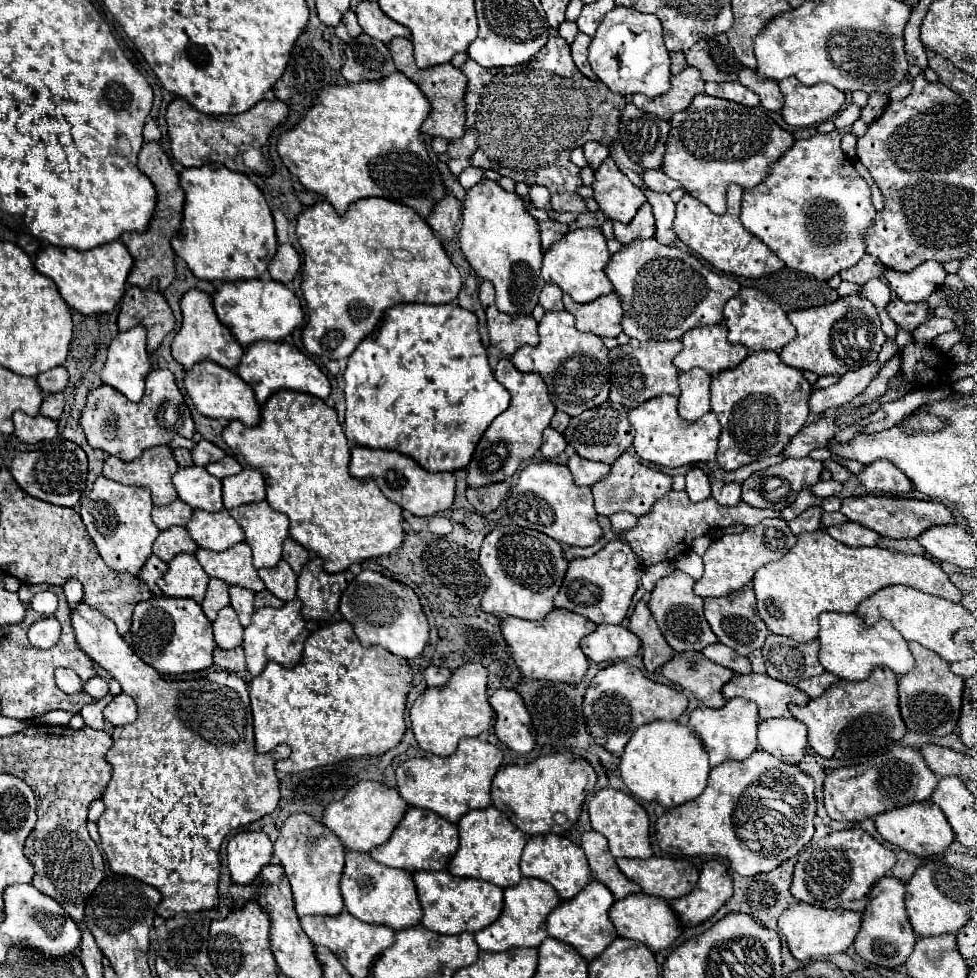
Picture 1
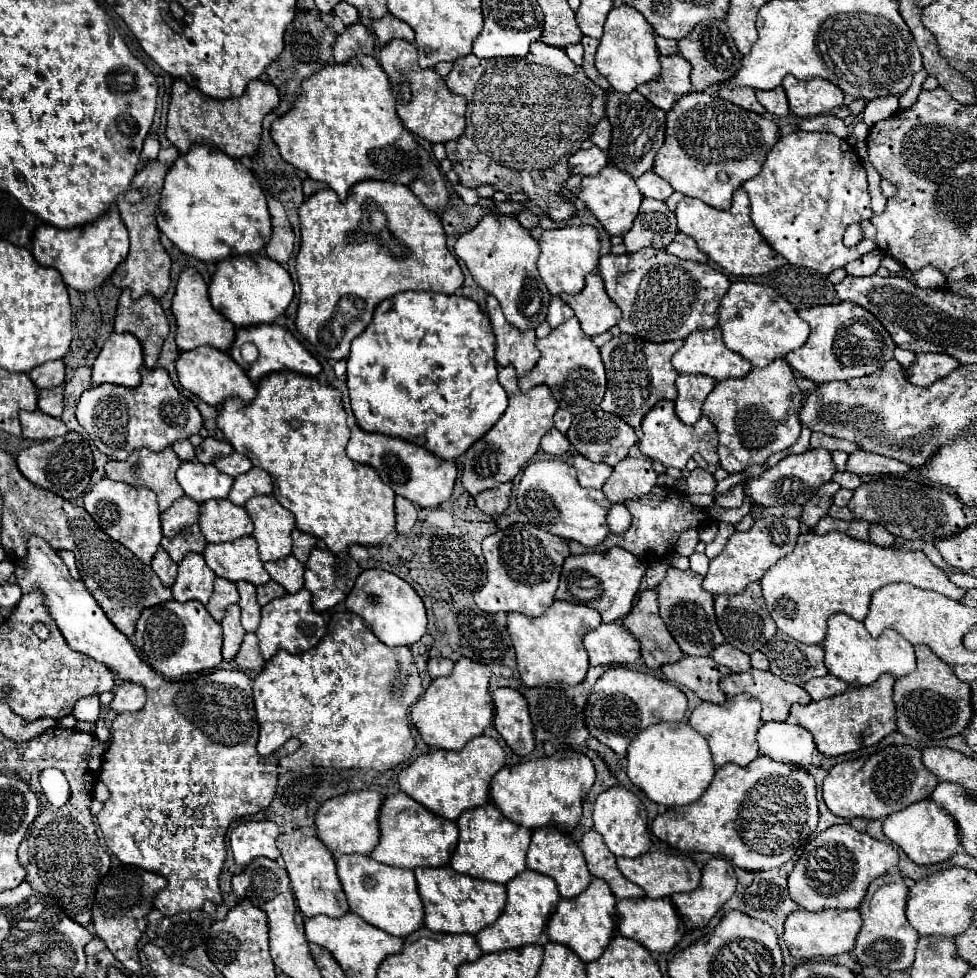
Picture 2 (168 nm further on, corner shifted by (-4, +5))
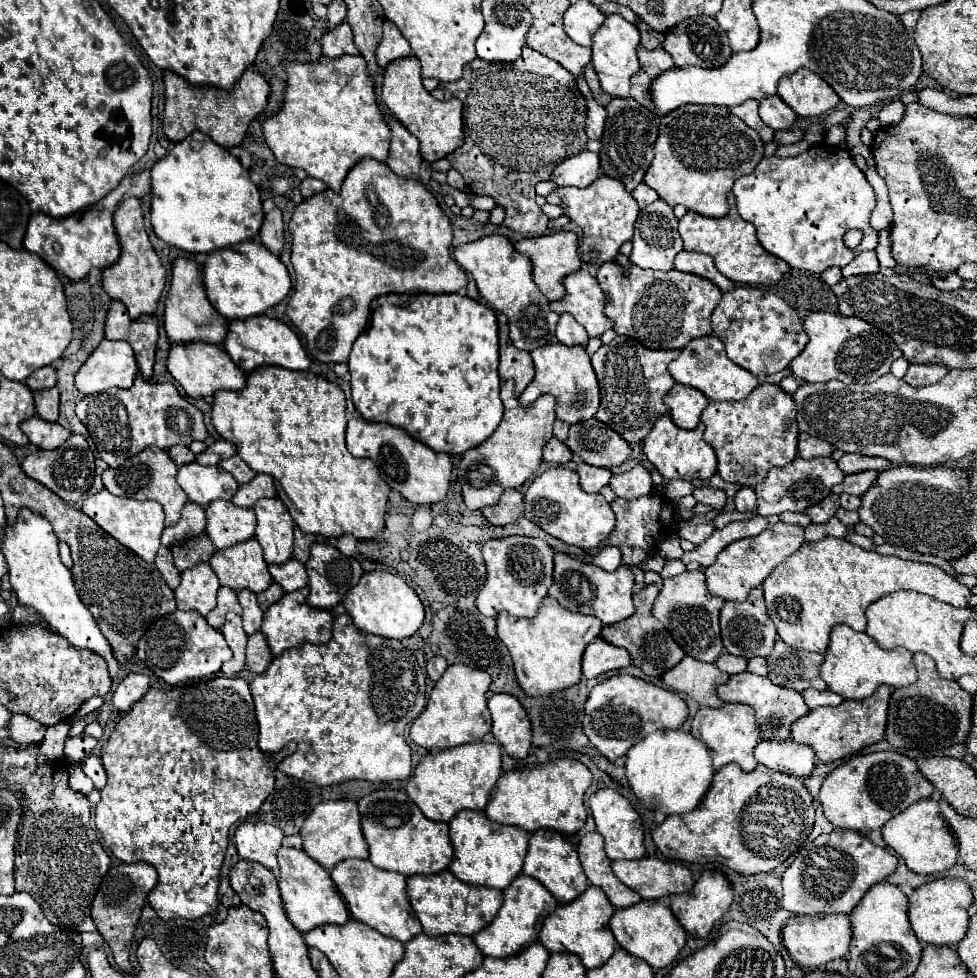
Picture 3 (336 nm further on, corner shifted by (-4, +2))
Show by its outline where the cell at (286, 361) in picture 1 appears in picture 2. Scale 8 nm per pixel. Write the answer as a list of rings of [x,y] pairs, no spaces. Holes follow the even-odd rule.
[[[262,323],[262,327],[244,327],[244,329],[238,329],[236,331],[236,339],[234,339],[232,347],[230,347],[230,355],[234,359],[238,359],[238,365],[246,371],[246,375],[254,383],[258,383],[268,373],[284,371],[284,369],[290,369],[290,371],[296,371],[296,373],[304,373],[304,375],[310,375],[310,377],[316,377],[322,371],[320,363],[308,353],[308,349],[286,327],[280,327],[276,323]],[[246,341],[250,341],[250,343],[254,343],[258,347],[258,359],[254,363],[246,363],[240,357],[240,347]]]

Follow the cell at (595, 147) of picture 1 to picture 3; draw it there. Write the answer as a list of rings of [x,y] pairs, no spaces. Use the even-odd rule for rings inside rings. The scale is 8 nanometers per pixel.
[[[584,150],[580,154],[574,154],[572,158],[560,162],[552,172],[552,182],[558,186],[574,186],[574,188],[586,188],[590,182],[594,182],[600,176],[598,166],[598,154]]]

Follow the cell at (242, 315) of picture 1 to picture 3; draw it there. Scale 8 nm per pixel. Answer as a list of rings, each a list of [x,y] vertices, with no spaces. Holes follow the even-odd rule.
[[[248,240],[226,250],[216,250],[208,256],[204,266],[204,286],[210,304],[224,318],[246,320],[252,316],[266,314],[270,308],[282,302],[292,288],[292,280],[278,256],[266,250],[260,242]]]

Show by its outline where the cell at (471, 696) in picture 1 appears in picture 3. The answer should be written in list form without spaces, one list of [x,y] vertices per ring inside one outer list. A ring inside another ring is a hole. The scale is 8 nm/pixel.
[[[466,664],[448,666],[442,678],[434,684],[424,712],[420,712],[420,716],[412,722],[412,742],[436,752],[482,740],[482,736],[490,732],[490,714],[486,708],[486,692],[490,682],[490,674],[482,670],[470,668]]]

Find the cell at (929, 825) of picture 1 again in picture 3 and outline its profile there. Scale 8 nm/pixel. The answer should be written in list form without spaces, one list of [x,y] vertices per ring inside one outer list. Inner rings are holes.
[[[934,798],[918,800],[902,814],[890,818],[882,828],[882,838],[888,848],[892,848],[896,854],[900,854],[906,862],[906,866],[916,874],[938,874],[956,864],[958,858],[958,846],[954,842],[954,836],[942,818],[940,806]]]

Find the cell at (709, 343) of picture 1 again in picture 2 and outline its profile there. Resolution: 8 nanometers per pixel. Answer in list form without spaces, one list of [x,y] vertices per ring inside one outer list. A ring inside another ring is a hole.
[[[718,327],[714,329],[706,329],[706,331],[696,331],[690,337],[684,339],[684,345],[680,351],[674,353],[672,357],[672,365],[678,373],[684,375],[708,375],[714,381],[724,381],[724,379],[740,379],[746,377],[752,367],[750,363],[746,363],[742,359],[742,355],[732,353],[724,343],[722,343],[722,333],[718,331]]]

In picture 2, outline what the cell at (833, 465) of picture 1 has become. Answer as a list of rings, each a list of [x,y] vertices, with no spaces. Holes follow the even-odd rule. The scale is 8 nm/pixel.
[[[842,471],[842,473],[836,473],[834,475],[834,481],[840,485],[840,487],[844,487],[844,489],[858,489],[860,487],[860,483],[862,483],[862,477],[860,475],[856,475],[856,473],[848,473],[848,471]]]

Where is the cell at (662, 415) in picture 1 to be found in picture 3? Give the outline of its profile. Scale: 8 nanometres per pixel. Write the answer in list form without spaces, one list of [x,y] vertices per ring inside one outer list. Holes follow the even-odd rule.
[[[666,414],[658,418],[658,422],[654,422],[654,428],[642,442],[642,452],[666,480],[680,478],[680,480],[692,482],[696,478],[712,478],[716,474],[716,454],[702,434],[704,434],[702,424],[694,430],[682,430]]]

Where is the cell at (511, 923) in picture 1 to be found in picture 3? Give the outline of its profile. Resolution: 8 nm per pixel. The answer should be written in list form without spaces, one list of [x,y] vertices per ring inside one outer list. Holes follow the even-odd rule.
[[[518,874],[512,884],[504,890],[504,904],[498,910],[496,918],[478,934],[474,934],[474,942],[480,948],[484,956],[492,958],[506,958],[510,954],[520,952],[526,944],[534,942],[538,938],[538,930],[542,920],[556,910],[558,902],[554,902],[552,894],[538,882],[536,878],[530,878],[526,874]]]

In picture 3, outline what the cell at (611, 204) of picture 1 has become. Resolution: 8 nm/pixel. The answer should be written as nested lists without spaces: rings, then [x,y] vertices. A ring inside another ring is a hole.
[[[606,174],[598,176],[586,188],[558,188],[546,196],[546,202],[562,206],[564,214],[568,214],[572,222],[584,230],[584,238],[580,240],[580,258],[584,264],[612,262],[618,248],[632,240],[632,226],[640,212],[638,202],[634,202],[632,194],[622,186],[622,182],[616,178],[606,178]]]

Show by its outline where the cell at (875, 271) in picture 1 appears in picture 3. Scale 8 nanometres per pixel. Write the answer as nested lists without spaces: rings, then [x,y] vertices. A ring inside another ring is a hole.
[[[870,250],[870,252],[862,252],[858,254],[850,264],[846,264],[842,268],[842,274],[844,276],[858,276],[858,274],[874,274],[878,272],[878,258],[876,258],[876,252]]]

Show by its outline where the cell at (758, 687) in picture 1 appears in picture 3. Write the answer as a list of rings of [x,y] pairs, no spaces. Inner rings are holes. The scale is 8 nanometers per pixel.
[[[742,672],[738,676],[730,676],[730,680],[722,686],[718,686],[718,696],[724,702],[742,702],[750,704],[756,710],[756,728],[760,730],[762,740],[788,740],[792,724],[810,712],[800,692],[794,692],[792,688],[782,688],[770,682],[766,676],[758,676],[752,672]]]

